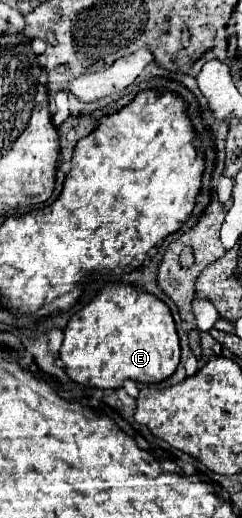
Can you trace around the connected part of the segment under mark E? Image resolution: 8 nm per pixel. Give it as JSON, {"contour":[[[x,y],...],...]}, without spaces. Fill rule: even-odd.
{"contour":[[[114,283],[104,287],[82,311],[78,311],[64,329],[64,343],[60,349],[64,371],[74,383],[92,385],[98,389],[120,389],[126,379],[136,383],[160,383],[168,379],[180,363],[180,339],[176,335],[170,309],[146,291],[136,291],[132,285]]]}

